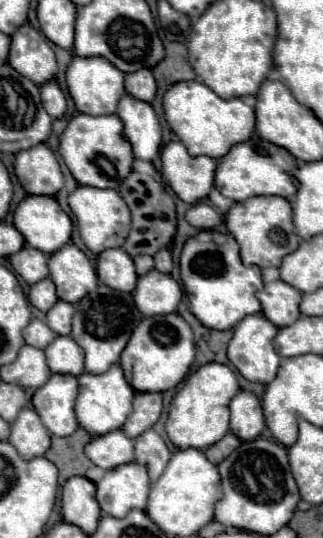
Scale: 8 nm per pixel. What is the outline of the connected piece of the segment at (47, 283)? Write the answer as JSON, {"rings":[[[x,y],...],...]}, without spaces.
{"rings":[[[45,278],[45,280],[37,282],[37,284],[33,284],[31,290],[29,290],[29,302],[31,302],[35,308],[43,310],[43,312],[47,312],[57,300],[59,300],[59,298],[57,298],[55,284],[53,284],[51,278]]]}

